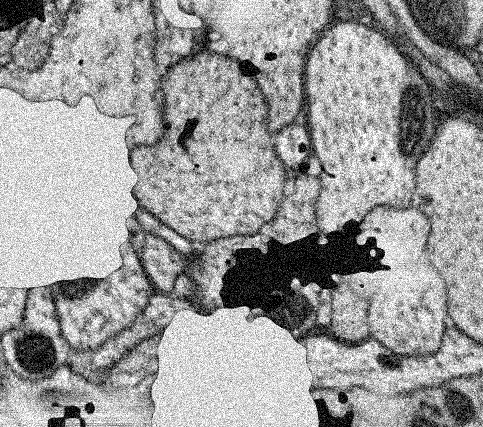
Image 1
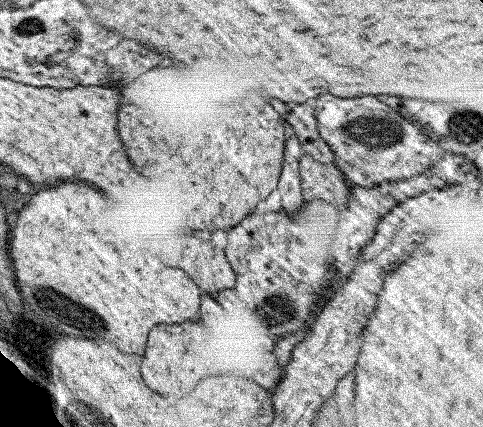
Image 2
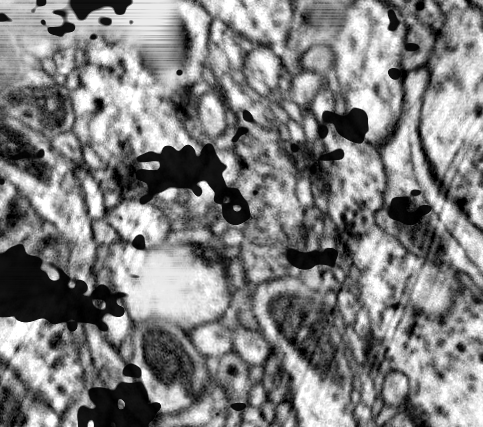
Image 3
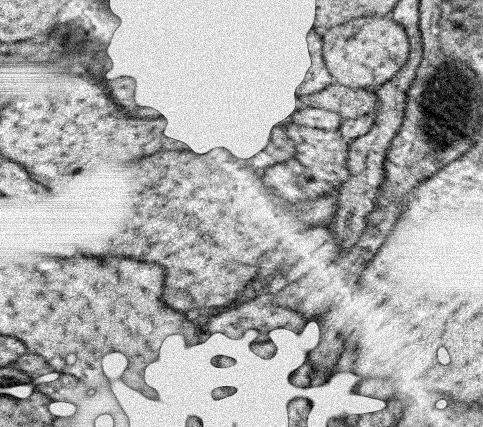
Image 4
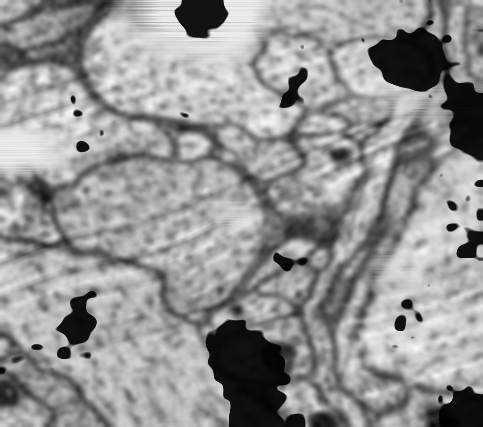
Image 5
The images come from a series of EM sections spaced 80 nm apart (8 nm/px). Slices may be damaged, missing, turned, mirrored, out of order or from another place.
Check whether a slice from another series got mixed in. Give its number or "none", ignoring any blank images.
3

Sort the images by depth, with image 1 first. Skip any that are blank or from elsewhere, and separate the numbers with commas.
1, 2, 5, 4

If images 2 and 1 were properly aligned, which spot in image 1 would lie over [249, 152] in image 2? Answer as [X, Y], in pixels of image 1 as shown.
[185, 200]

